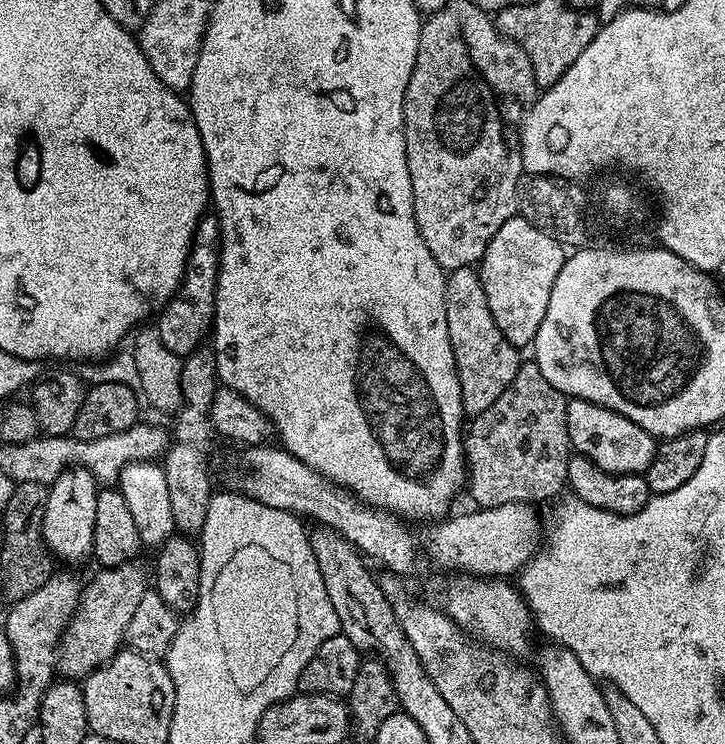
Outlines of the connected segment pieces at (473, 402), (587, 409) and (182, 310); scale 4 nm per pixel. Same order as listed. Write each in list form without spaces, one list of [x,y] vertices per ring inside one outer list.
[[[475,267],[453,268],[447,273],[444,301],[446,330],[450,330],[450,346],[454,350],[464,411],[469,417],[477,416],[482,410],[494,406],[498,394],[510,386],[521,366],[521,353],[506,339],[502,330],[498,330],[498,322],[494,322],[494,314],[490,314],[486,290],[482,290],[480,273]]]
[[[575,398],[568,400],[566,410],[566,426],[568,427],[569,445],[579,455],[590,458],[594,466],[602,466],[602,470],[614,474],[645,473],[656,453],[657,437],[642,430],[630,418],[618,414],[609,408],[591,404]]]
[[[205,214],[196,228],[196,239],[188,251],[188,265],[184,268],[184,279],[180,291],[159,309],[160,321],[154,331],[160,335],[162,346],[181,358],[192,355],[205,343],[216,319],[216,273],[220,271],[220,220],[215,214]]]

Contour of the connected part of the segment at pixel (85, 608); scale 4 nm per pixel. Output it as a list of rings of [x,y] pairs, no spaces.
[[[129,562],[113,568],[101,567],[100,573],[89,584],[83,585],[78,609],[64,627],[55,651],[55,671],[68,682],[83,681],[91,672],[107,664],[125,643],[124,631],[138,602],[146,591],[144,572],[139,563]]]

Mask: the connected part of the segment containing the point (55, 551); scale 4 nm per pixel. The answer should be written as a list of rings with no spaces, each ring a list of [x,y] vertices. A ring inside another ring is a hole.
[[[79,466],[67,468],[48,488],[46,514],[42,522],[42,530],[48,551],[57,561],[84,560],[92,556],[97,491],[98,482],[88,470]]]

